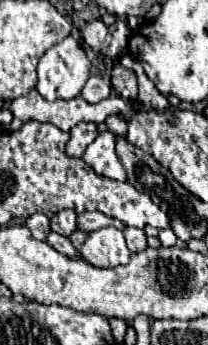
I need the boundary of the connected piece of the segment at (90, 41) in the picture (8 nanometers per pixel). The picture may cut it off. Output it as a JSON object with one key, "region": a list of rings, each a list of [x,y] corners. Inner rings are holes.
{"region":[[[92,20],[86,24],[86,28],[82,30],[82,38],[84,42],[98,54],[102,54],[104,50],[104,40],[106,40],[108,28],[102,24],[102,20]]]}

